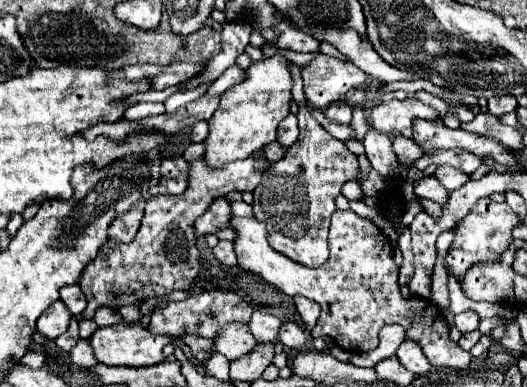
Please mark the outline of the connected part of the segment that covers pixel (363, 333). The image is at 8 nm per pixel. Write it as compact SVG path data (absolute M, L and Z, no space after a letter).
M337 209L333 213L333 217L331 217L331 223L337 223L337 227L333 225L329 229L331 255L329 255L327 263L321 269L309 269L309 267L303 267L303 265L291 261L289 257L281 255L279 251L275 251L267 241L267 227L261 221L257 221L255 217L233 217L231 227L239 235L239 239L235 241L235 253L237 253L239 265L245 271L257 273L267 283L271 283L273 287L283 291L285 295L291 295L291 297L293 295L303 295L303 297L307 297L311 301L317 301L321 305L321 317L319 317L317 327L313 329L313 337L327 335L343 351L363 353L363 351L375 349L379 345L377 333L387 323L399 323L405 329L409 329L413 323L417 323L417 325L421 325L421 349L423 349L423 353L425 353L425 357L429 359L431 365L435 365L435 367L451 367L455 371L467 371L469 365L471 365L471 355L449 339L449 325L447 325L447 321L443 317L443 311L431 299L419 299L419 297L405 299L401 295L399 281L397 281L399 279L399 267L393 261L393 245L391 245L391 241L369 219L361 219L351 209L347 209L347 211Z

